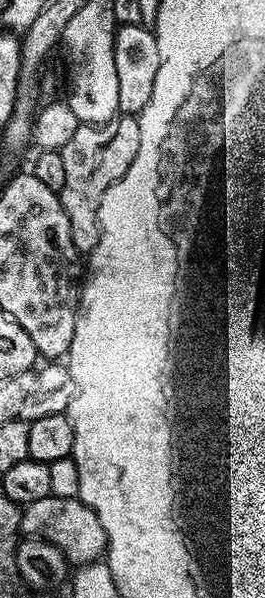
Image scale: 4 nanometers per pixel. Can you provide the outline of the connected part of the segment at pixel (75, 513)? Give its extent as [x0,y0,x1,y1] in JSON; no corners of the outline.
[21,494,107,565]

